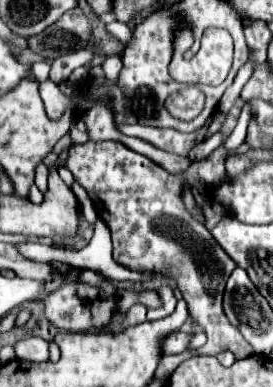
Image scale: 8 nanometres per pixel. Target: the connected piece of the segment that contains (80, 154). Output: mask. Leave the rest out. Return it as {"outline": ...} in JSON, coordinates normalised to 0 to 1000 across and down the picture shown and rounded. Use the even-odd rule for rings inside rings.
{"outline":[[[319,367],[267,372],[238,434],[260,439],[275,465],[333,496],[355,553],[407,594],[414,667],[487,698],[582,703],[626,713],[663,749],[692,811],[751,848],[758,889],[714,904],[736,920],[788,920],[810,904],[846,904],[861,925],[927,915],[868,848],[839,837],[817,811],[810,775],[824,729],[861,698],[846,661],[780,620],[751,579],[700,563],[663,512],[663,470],[777,488],[828,447],[824,382],[795,382],[751,413],[707,419],[670,450],[619,450],[524,398],[458,382],[443,367]]]}

